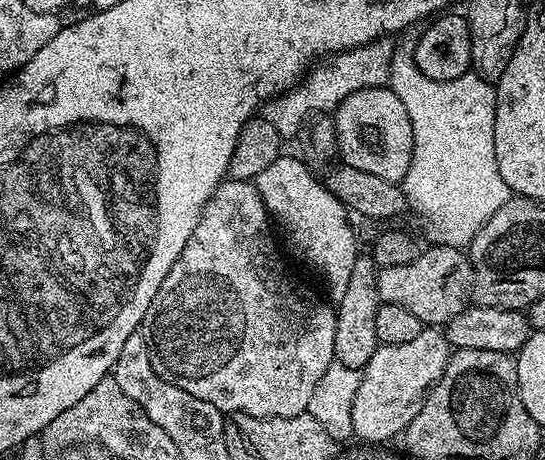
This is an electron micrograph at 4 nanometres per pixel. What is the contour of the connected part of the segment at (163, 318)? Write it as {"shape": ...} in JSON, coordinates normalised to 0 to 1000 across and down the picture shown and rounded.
{"shape":[[[411,389],[409,398],[394,407],[394,417],[372,452],[369,474],[361,483],[361,500],[354,500],[347,526],[339,526],[339,543],[332,543],[310,596],[303,596],[303,613],[295,613],[295,630],[288,630],[259,707],[262,733],[270,737],[273,778],[281,787],[281,804],[288,815],[303,830],[354,857],[354,865],[369,865],[369,874],[383,874],[398,883],[398,891],[411,900],[448,896],[459,904],[506,904],[508,909],[558,902],[574,846],[582,839],[582,830],[589,830],[589,813],[596,813],[596,804],[604,804],[604,796],[617,789],[615,670],[598,650],[593,654],[574,628],[534,611],[534,600],[527,593],[517,561],[512,559],[512,539],[497,515],[497,496],[501,498],[501,480],[466,398],[457,391]]]}

